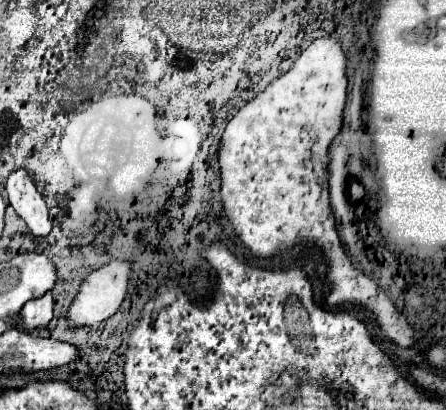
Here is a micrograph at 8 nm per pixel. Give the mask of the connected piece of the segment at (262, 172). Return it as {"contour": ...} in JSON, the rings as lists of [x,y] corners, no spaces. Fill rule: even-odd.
{"contour":[[[337,36],[317,38],[301,52],[301,56],[293,62],[289,72],[273,80],[261,94],[249,100],[231,118],[231,122],[225,128],[223,146],[219,152],[219,166],[221,166],[221,176],[223,176],[221,200],[225,206],[225,216],[231,220],[237,236],[243,240],[243,244],[247,244],[247,248],[255,256],[269,258],[277,250],[287,250],[305,240],[321,246],[331,264],[329,280],[333,282],[333,294],[329,294],[327,302],[339,304],[339,302],[351,300],[351,302],[359,302],[361,306],[371,308],[377,314],[377,320],[381,328],[387,332],[387,336],[395,344],[407,348],[407,346],[417,344],[419,338],[413,334],[409,322],[399,314],[399,310],[389,300],[389,296],[385,296],[385,292],[377,286],[377,282],[353,266],[337,234],[335,216],[329,204],[329,184],[327,184],[329,144],[343,128],[343,108],[347,100],[347,76],[345,74],[347,74],[347,58],[345,58],[341,40]]]}

